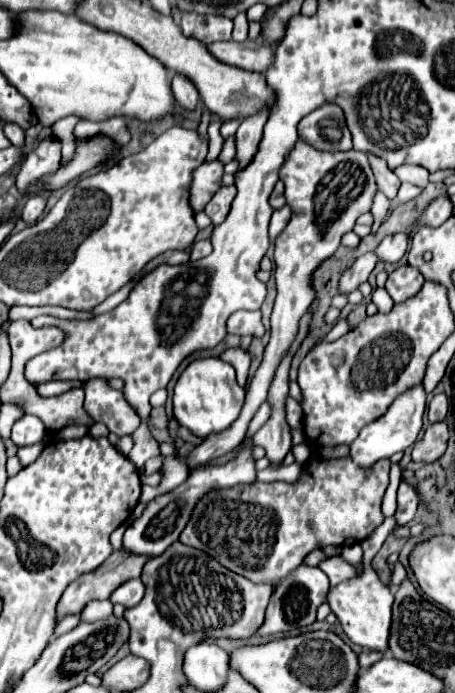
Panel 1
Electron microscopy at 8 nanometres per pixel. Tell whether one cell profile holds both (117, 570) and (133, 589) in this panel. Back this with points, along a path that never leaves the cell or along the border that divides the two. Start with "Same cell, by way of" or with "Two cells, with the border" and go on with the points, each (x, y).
Two cells, with the border (110, 599), (110, 596), (114, 593), (114, 590), (116, 590), (116, 588), (119, 588), (122, 584), (124, 584), (124, 582), (136, 578), (142, 578)

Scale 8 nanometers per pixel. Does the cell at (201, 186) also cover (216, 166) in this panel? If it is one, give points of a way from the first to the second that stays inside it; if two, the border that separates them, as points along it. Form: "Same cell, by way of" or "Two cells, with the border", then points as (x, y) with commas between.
Same cell, by way of (202, 179)

